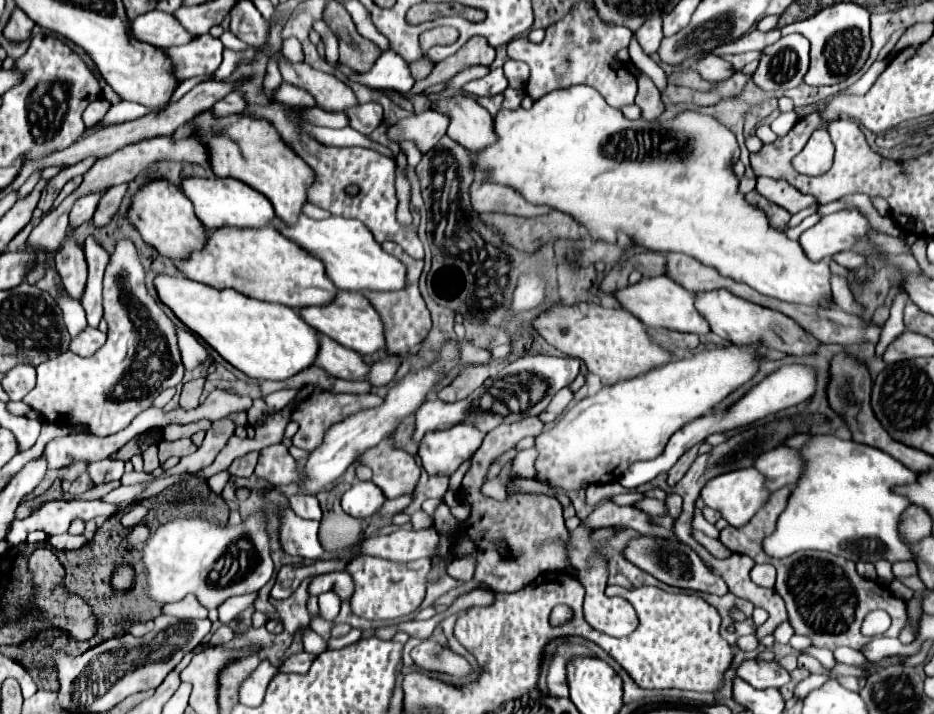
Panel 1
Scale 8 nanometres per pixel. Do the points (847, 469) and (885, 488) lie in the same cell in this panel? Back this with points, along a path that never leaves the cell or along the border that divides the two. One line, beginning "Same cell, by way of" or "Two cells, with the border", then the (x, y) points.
Same cell, by way of (866, 485)

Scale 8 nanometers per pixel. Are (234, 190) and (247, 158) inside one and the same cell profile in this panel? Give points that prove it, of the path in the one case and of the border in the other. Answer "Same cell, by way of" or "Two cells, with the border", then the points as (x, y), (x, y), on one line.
Two cells, with the border (216, 178), (237, 179), (237, 181), (242, 181), (245, 185), (256, 189), (271, 201), (275, 210), (275, 216)

